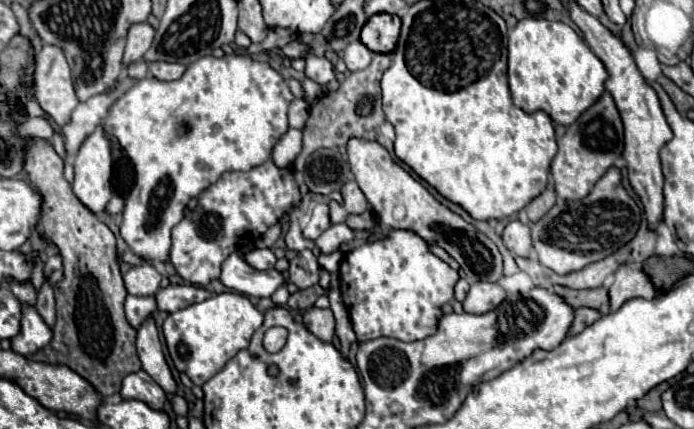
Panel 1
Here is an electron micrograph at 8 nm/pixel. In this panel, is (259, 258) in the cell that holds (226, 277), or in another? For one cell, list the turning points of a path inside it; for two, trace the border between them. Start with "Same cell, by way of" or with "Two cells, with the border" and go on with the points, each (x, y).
Two cells, with the border (243, 254), (244, 261), (246, 261), (246, 263), (248, 263), (250, 267), (254, 267), (254, 269), (265, 271), (274, 268)

